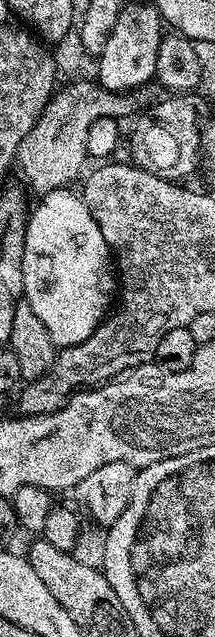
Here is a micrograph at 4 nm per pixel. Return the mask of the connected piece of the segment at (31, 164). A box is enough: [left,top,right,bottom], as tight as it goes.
[16,79,130,197]

